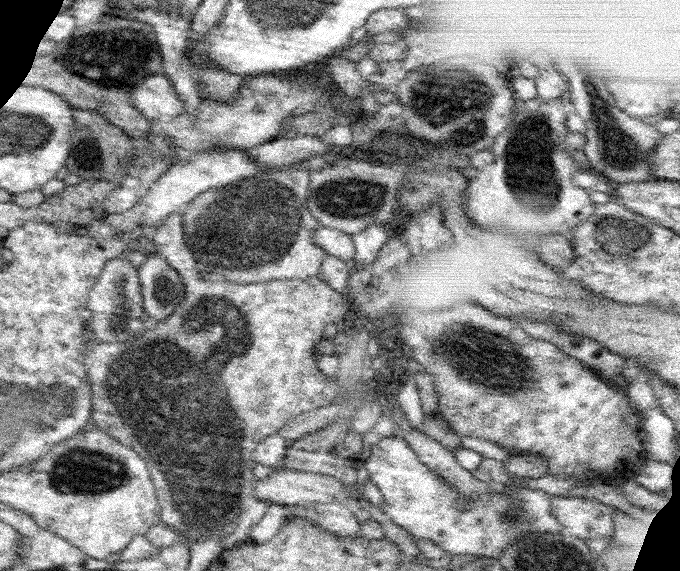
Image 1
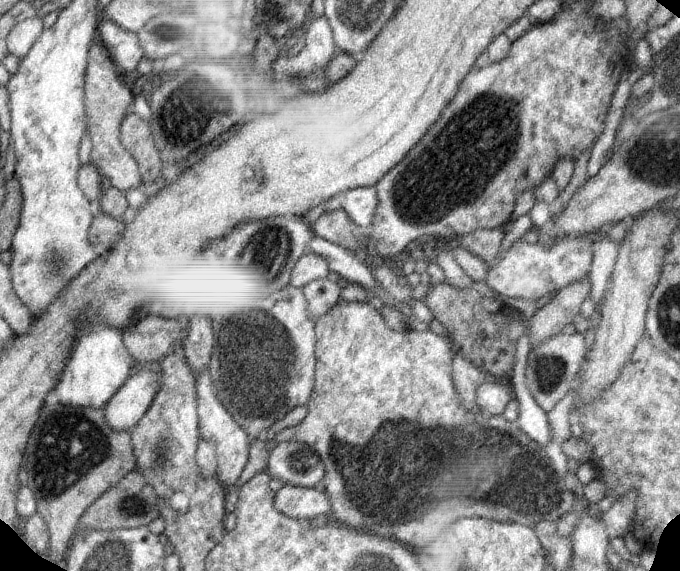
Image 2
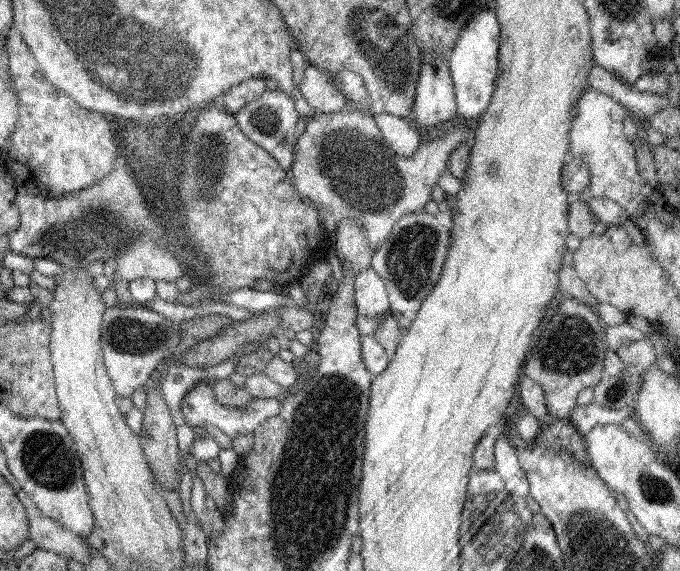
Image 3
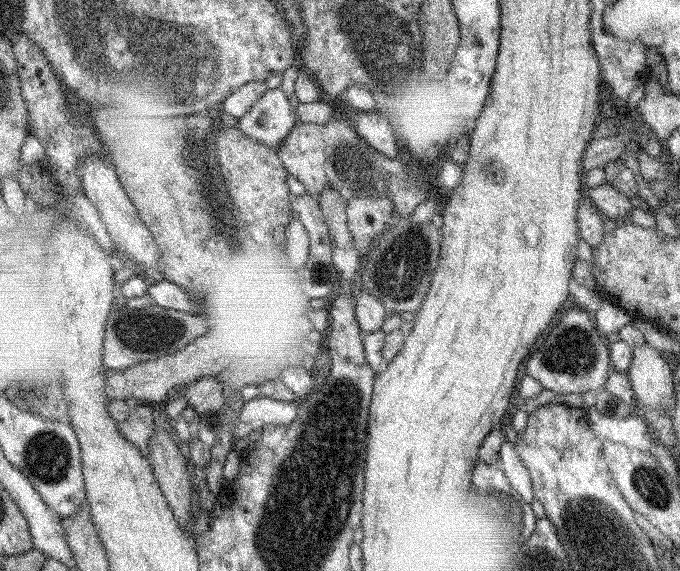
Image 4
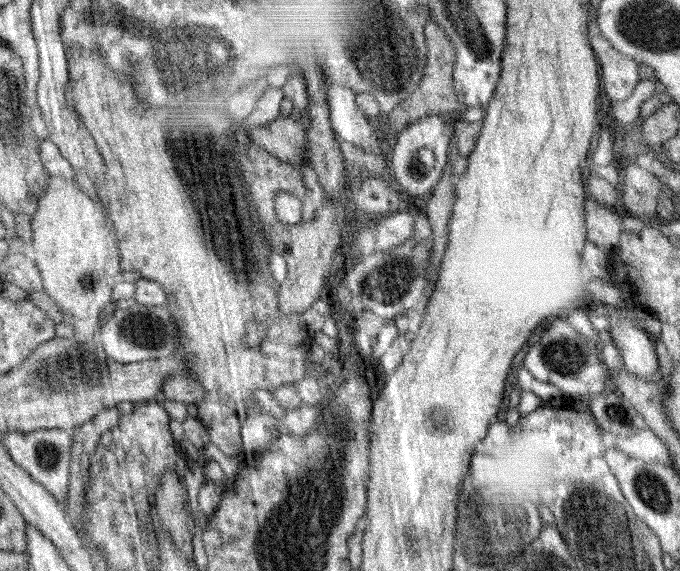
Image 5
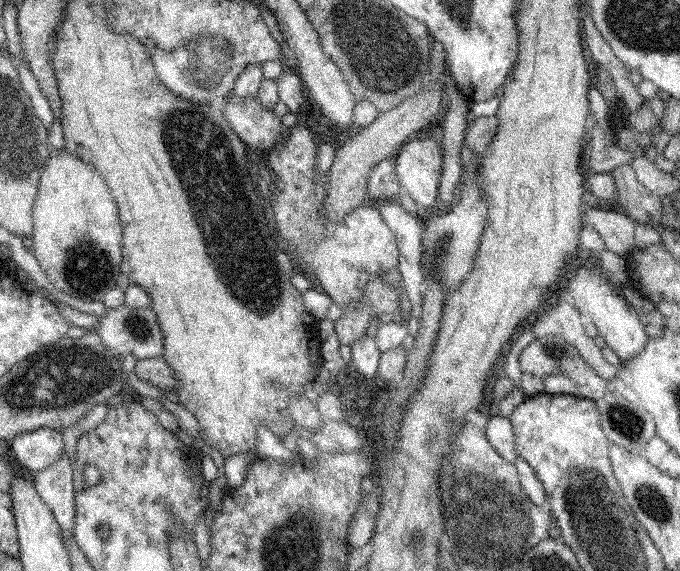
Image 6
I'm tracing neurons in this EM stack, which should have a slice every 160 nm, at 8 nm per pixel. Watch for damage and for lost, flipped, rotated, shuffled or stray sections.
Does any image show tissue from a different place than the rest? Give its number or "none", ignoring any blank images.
none

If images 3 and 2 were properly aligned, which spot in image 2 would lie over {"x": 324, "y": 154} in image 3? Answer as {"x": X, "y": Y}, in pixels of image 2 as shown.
{"x": 274, "y": 400}

